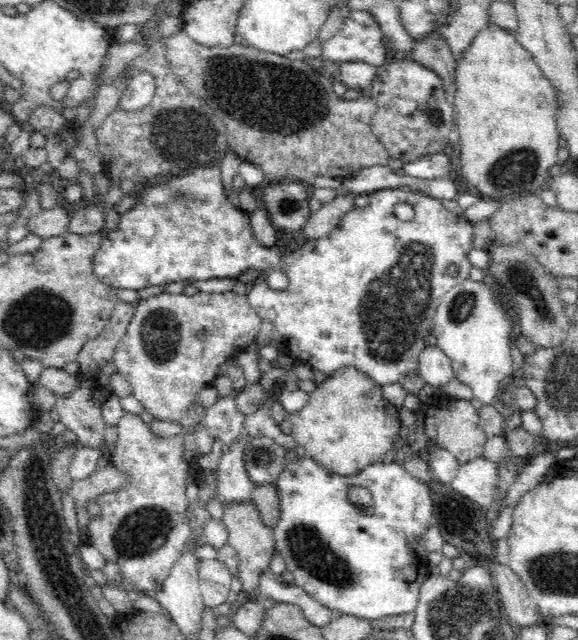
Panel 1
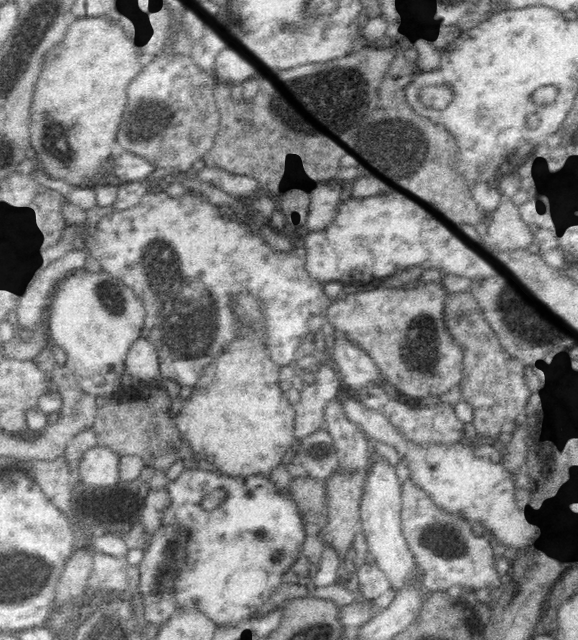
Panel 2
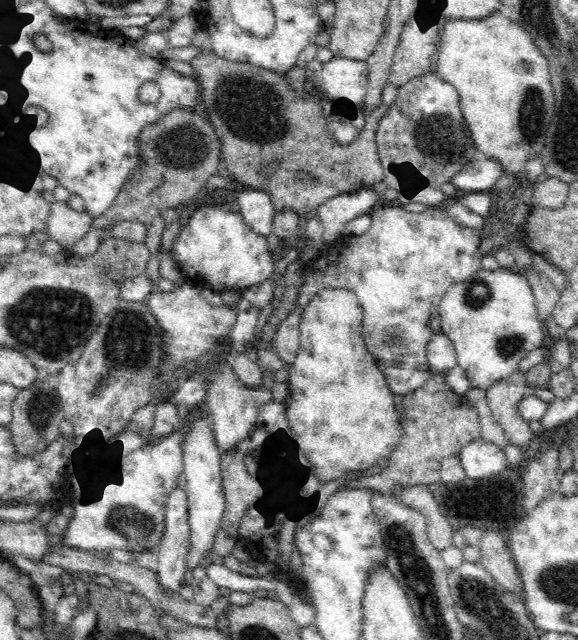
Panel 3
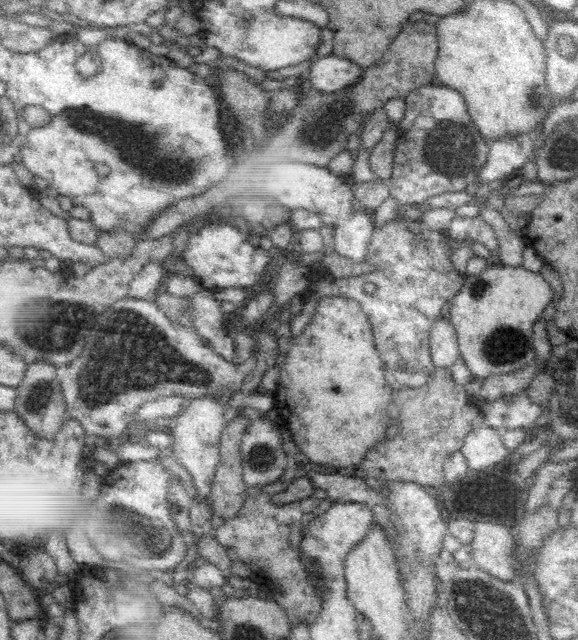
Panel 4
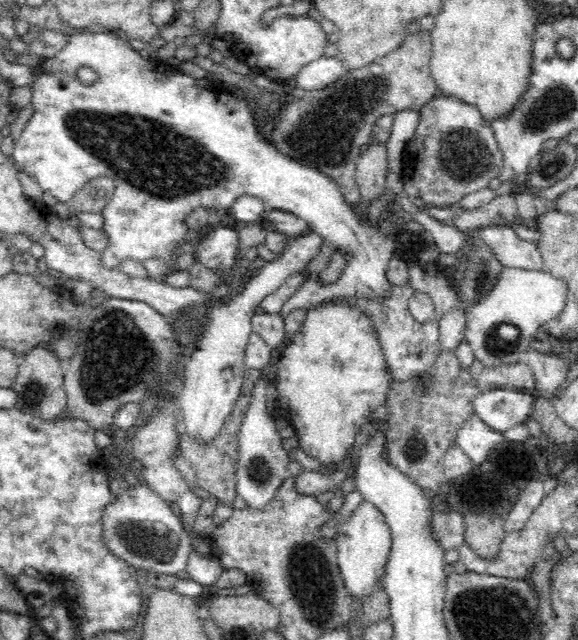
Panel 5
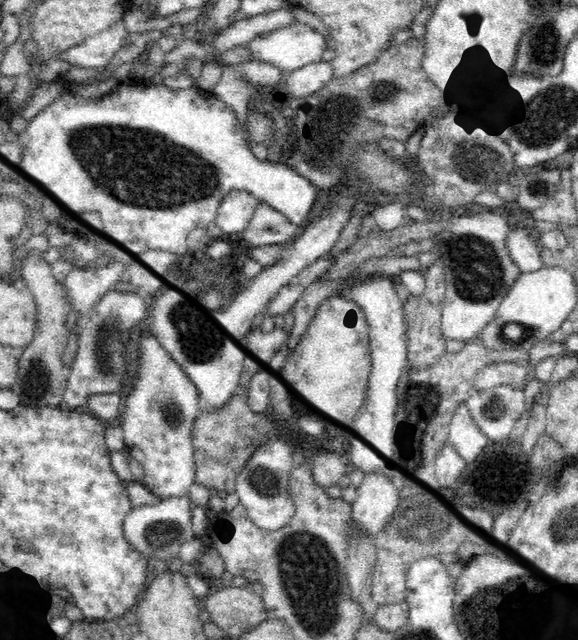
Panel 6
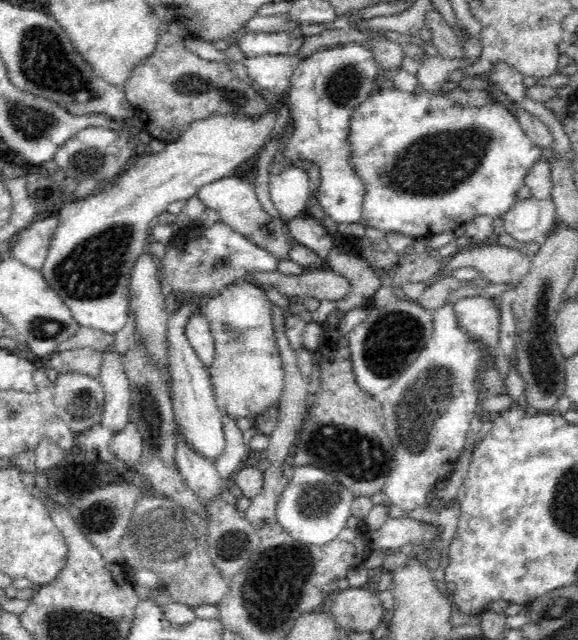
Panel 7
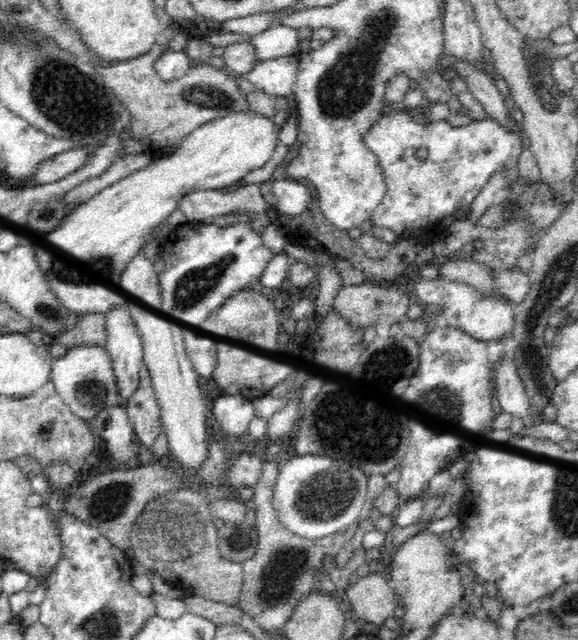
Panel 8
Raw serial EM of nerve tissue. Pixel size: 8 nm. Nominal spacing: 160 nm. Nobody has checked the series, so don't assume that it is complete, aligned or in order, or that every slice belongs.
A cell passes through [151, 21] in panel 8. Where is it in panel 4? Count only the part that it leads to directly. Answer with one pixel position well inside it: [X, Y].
[488, 54]

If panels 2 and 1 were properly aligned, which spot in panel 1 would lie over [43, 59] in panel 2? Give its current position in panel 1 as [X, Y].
[536, 62]

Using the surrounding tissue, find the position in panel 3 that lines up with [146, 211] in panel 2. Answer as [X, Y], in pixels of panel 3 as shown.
[437, 217]

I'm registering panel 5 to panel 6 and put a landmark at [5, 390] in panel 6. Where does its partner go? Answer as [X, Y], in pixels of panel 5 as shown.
[2, 394]

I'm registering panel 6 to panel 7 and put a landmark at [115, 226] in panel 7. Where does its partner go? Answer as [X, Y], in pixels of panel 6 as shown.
[459, 230]

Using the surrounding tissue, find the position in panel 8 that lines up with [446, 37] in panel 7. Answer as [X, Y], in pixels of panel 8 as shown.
[444, 41]

